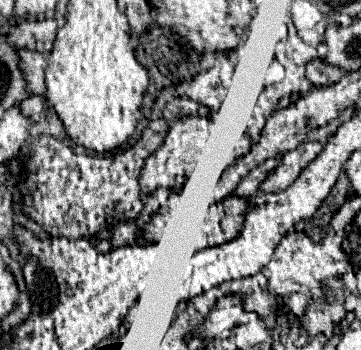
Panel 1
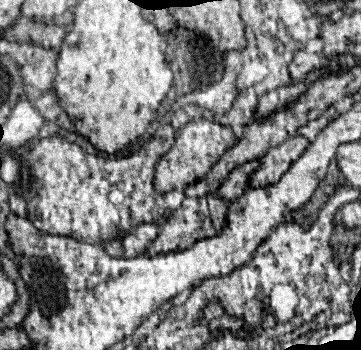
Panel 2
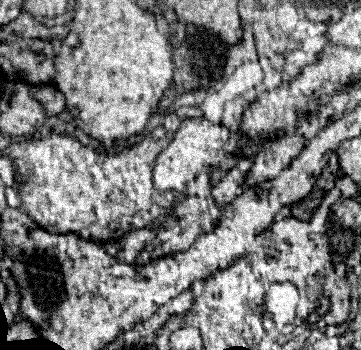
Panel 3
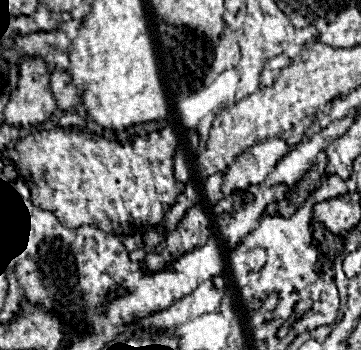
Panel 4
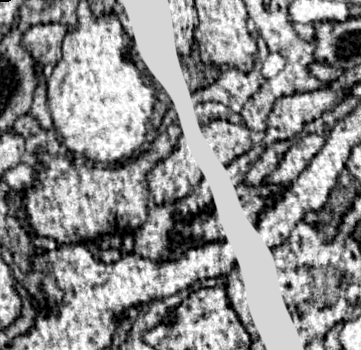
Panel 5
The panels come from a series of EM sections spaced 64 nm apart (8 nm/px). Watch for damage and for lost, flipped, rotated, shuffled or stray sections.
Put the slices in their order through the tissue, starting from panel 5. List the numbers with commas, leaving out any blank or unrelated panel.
5, 1, 2, 3, 4

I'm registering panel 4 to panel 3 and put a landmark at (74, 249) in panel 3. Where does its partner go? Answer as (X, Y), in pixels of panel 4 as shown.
(92, 243)

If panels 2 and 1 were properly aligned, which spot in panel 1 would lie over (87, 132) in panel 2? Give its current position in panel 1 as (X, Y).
(76, 128)

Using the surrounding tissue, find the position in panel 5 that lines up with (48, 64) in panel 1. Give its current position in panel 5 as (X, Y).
(51, 69)

